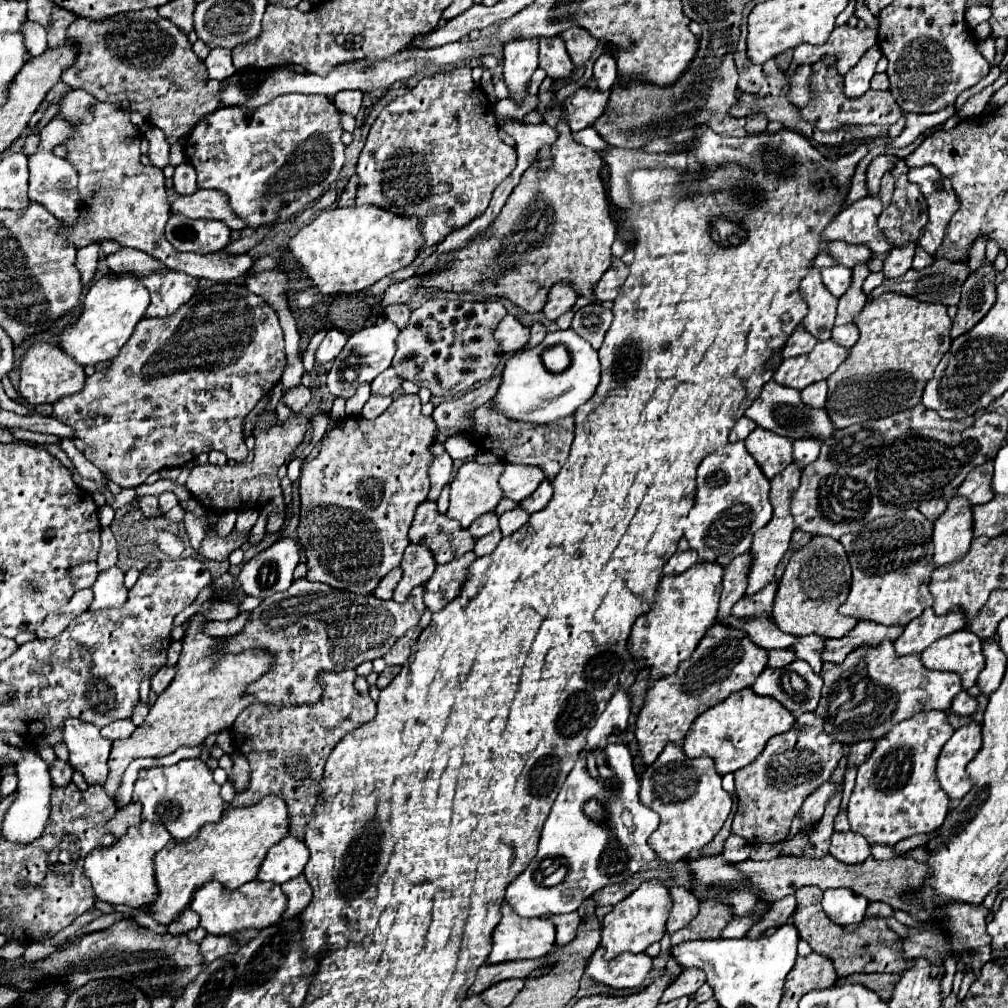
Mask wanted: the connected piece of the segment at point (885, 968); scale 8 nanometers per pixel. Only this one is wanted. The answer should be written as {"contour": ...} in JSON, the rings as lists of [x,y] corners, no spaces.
{"contour":[[[804,886],[794,892],[796,910],[792,920],[798,928],[802,940],[806,940],[816,954],[822,954],[834,962],[836,974],[840,978],[856,974],[856,972],[902,972],[906,968],[906,960],[902,960],[902,952],[898,952],[898,938],[886,926],[884,918],[866,920],[856,932],[846,932],[844,926],[834,924],[822,910],[823,891],[817,886]]]}

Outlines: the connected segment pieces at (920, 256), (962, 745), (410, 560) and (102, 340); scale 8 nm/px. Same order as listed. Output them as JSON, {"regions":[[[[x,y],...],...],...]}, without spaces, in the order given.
{"regions":[[[[918,244],[918,246],[916,246],[916,254],[914,254],[914,264],[912,264],[912,268],[920,270],[920,268],[930,266],[932,262],[934,262],[934,258],[932,258],[932,256],[928,256],[928,254],[924,252],[924,248]]],[[[972,722],[958,728],[940,752],[936,762],[936,778],[950,800],[960,800],[972,788],[972,780],[966,774],[966,764],[982,746],[980,738],[980,724]]],[[[410,544],[404,551],[404,558],[402,558],[402,580],[398,582],[398,586],[394,588],[394,600],[402,602],[406,600],[406,596],[410,594],[410,590],[414,586],[420,586],[422,582],[426,582],[436,568],[436,560],[432,556],[432,552],[422,546],[422,544]]],[[[128,276],[100,278],[86,292],[80,316],[60,332],[58,336],[60,350],[80,366],[96,366],[98,362],[112,360],[126,344],[126,340],[132,336],[134,326],[142,320],[142,312],[146,312],[150,304],[148,298],[150,296],[146,288],[138,284],[138,280],[132,280]]]]}

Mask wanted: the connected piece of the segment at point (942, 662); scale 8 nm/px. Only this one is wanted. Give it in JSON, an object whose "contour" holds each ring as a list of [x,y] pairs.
{"contour":[[[958,630],[942,640],[936,640],[920,654],[920,658],[928,670],[948,670],[960,674],[964,690],[976,684],[978,674],[984,668],[982,640],[970,630]]]}

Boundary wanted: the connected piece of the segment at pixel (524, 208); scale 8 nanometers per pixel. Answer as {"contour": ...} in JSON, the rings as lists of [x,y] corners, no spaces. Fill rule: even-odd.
{"contour":[[[564,118],[556,124],[556,130],[558,140],[550,146],[552,166],[542,170],[538,162],[532,162],[494,220],[490,236],[478,236],[470,248],[442,256],[434,266],[438,274],[424,286],[474,292],[488,298],[504,296],[526,312],[538,312],[546,304],[550,286],[568,280],[580,296],[596,300],[592,286],[610,268],[610,246],[616,240],[616,226],[600,178],[602,156],[578,144]],[[446,262],[452,262],[452,266],[444,268]]]}

